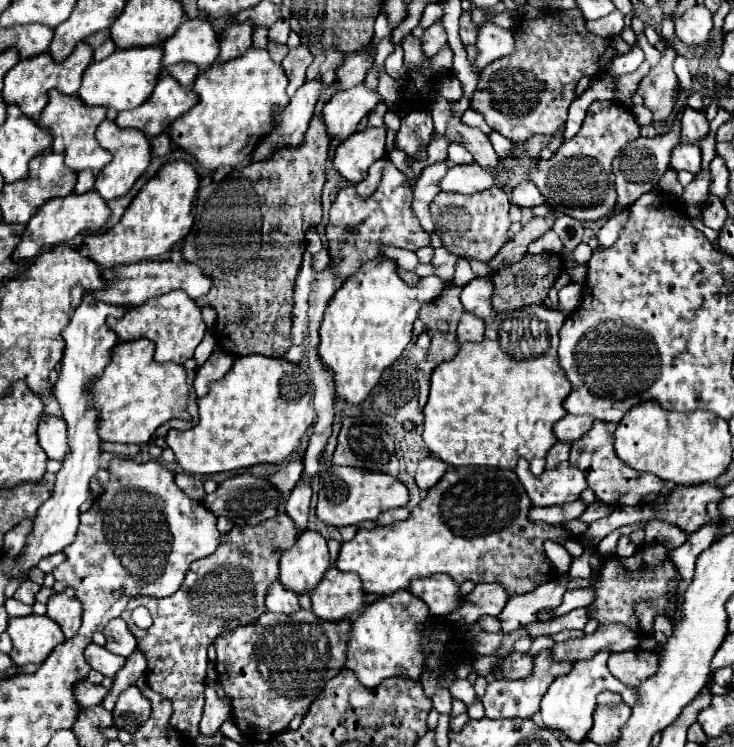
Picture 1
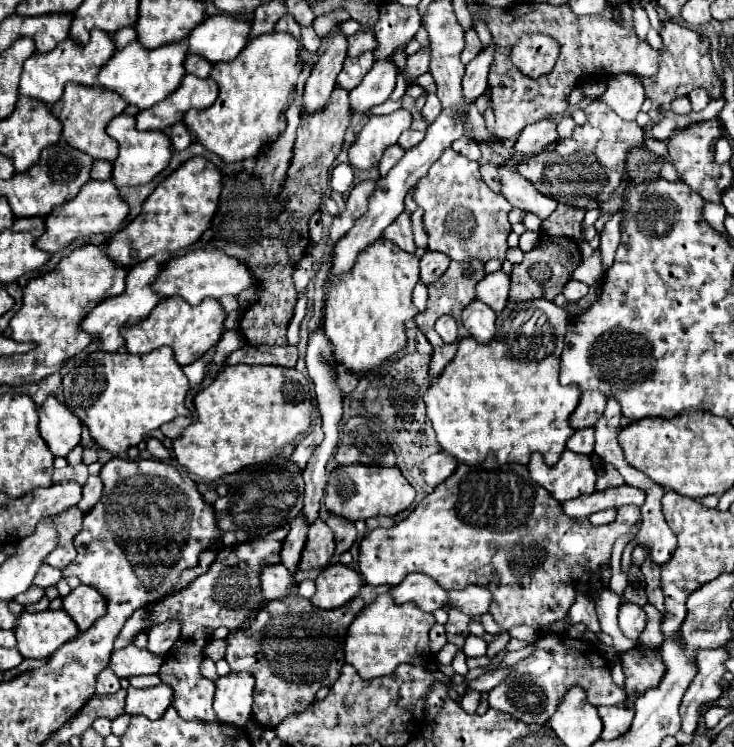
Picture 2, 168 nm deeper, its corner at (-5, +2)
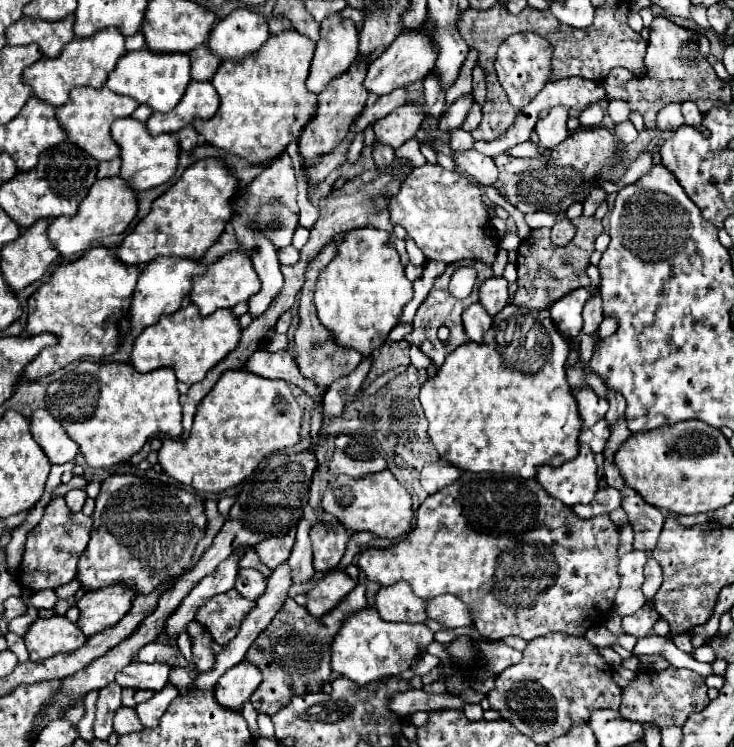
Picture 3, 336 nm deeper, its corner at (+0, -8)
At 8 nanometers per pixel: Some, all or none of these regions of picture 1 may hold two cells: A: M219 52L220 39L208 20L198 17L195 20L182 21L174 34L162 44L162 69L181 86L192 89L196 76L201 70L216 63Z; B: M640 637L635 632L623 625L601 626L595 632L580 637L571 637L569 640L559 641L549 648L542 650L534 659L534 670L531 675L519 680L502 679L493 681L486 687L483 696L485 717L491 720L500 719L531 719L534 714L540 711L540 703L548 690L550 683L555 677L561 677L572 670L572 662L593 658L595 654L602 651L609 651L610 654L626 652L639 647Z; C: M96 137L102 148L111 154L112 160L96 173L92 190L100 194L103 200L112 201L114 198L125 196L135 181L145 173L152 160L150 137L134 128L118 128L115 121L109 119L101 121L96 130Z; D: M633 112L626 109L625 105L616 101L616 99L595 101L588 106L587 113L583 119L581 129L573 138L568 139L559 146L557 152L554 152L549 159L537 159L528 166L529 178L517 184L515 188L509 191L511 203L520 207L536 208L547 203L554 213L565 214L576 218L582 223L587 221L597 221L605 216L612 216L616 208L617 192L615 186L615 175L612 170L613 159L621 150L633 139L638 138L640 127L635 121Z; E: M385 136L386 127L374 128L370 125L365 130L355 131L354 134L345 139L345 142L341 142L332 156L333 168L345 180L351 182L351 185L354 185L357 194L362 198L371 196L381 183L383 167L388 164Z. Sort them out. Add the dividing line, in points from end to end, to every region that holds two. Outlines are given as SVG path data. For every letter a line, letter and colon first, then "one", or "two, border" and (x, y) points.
A: two, border (163, 69), (181, 61), (190, 62), (201, 69)
B: two, border (549, 649), (550, 655), (557, 661), (566, 660), (571, 663)
C: one
D: two, border (531, 179), (539, 191), (546, 202)
E: two, border (385, 155), (379, 157), (368, 168), (365, 176), (354, 185)

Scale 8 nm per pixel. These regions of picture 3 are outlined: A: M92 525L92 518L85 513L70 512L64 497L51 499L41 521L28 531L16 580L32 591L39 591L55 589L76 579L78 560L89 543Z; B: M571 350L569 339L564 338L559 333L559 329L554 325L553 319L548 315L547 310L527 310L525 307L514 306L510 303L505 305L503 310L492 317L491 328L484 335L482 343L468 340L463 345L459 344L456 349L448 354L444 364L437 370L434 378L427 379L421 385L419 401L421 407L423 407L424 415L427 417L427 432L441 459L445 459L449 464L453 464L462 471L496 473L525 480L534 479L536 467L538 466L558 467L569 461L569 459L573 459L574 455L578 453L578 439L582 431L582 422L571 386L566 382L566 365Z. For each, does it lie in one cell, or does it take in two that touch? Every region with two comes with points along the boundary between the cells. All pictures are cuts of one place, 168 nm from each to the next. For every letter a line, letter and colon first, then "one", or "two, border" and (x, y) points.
A: one
B: one

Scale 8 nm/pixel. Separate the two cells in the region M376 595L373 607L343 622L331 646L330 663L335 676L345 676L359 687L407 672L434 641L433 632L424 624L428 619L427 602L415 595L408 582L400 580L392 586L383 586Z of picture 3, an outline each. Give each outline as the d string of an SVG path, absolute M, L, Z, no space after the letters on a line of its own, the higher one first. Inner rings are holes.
M405 580L381 587L376 595L373 607L382 620L424 624L428 619L426 600L416 596Z
M367 607L349 616L335 634L331 646L331 668L335 676L345 676L363 687L381 678L407 672L433 641L434 634L425 624L385 621L375 607Z

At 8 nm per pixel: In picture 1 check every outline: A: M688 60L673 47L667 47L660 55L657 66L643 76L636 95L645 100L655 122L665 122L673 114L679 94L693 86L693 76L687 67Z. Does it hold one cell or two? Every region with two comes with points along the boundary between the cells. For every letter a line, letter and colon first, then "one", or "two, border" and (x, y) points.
A: two, border (677, 53), (672, 64), (680, 92)

